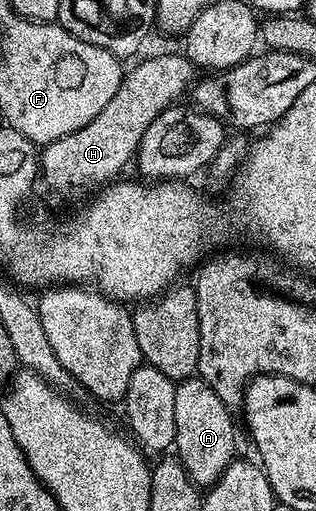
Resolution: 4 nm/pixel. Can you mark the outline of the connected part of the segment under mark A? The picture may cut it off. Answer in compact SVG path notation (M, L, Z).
M188 379L176 384L175 408L177 435L173 449L177 459L185 467L195 485L210 487L230 467L236 456L235 425L231 422L232 410L228 409L225 403L221 403L221 399L217 399L217 395L205 382L198 379Z

